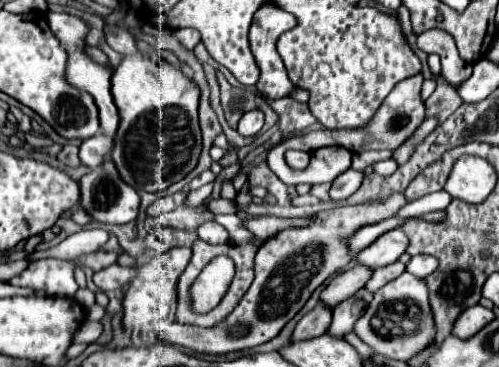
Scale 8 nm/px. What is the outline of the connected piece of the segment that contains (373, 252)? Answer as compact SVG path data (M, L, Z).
M390 230L382 234L372 246L362 250L356 258L360 264L366 264L368 268L380 268L394 264L408 248L408 238L402 230Z

